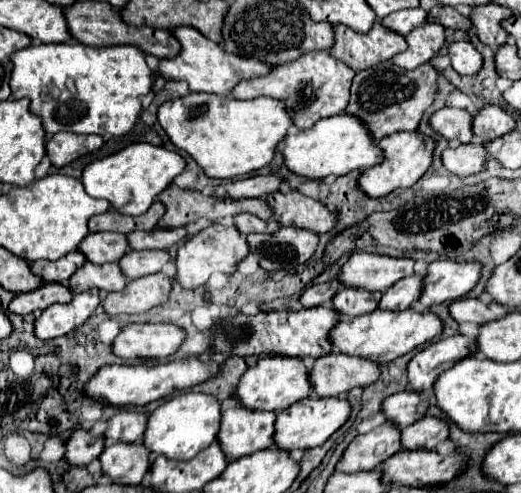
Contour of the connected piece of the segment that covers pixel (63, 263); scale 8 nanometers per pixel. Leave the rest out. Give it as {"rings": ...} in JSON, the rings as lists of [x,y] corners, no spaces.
{"rings":[[[70,252],[68,256],[56,260],[56,262],[50,262],[50,260],[36,260],[32,262],[32,272],[42,276],[44,282],[60,282],[60,284],[66,284],[70,280],[70,276],[86,264],[86,258],[84,254],[80,252]]]}

